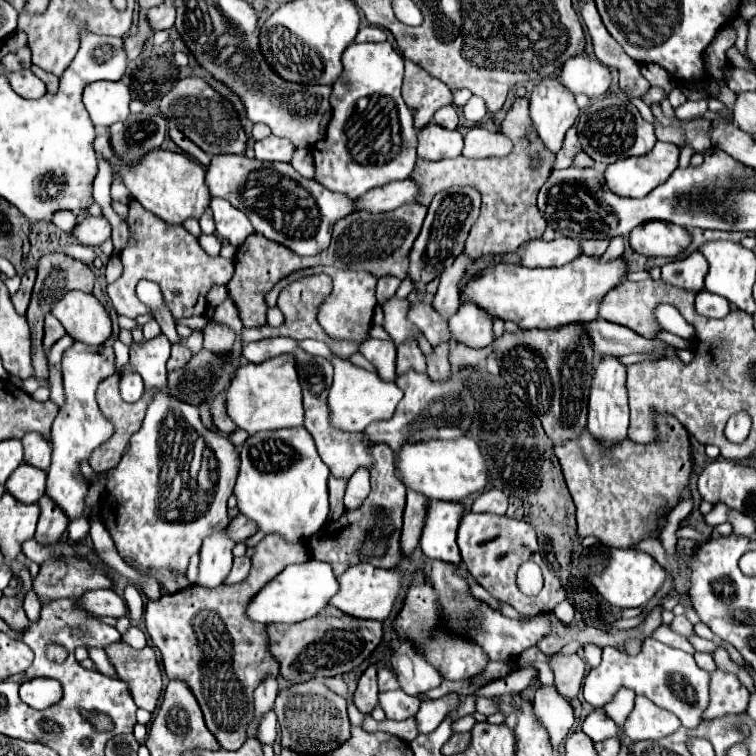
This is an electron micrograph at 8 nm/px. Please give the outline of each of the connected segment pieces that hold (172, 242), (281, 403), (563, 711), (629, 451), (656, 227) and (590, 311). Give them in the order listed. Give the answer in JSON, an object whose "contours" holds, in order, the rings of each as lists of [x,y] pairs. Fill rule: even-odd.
{"contours":[[[[130,201],[130,211],[126,217],[130,239],[128,245],[120,253],[120,261],[124,265],[124,273],[118,281],[108,285],[108,297],[118,315],[136,319],[138,315],[150,313],[150,309],[140,303],[136,297],[136,283],[140,279],[152,279],[162,287],[164,299],[174,317],[192,317],[204,315],[206,311],[206,293],[214,283],[226,285],[234,275],[234,261],[224,257],[210,257],[184,227],[166,227],[156,221],[154,215],[144,213],[138,201]]],[[[278,355],[274,359],[268,359],[264,363],[244,363],[234,379],[232,385],[226,391],[226,411],[234,425],[238,429],[244,429],[248,435],[254,435],[258,431],[270,431],[270,429],[284,429],[284,427],[300,427],[304,423],[304,409],[302,409],[302,391],[298,383],[296,363],[290,355]]],[[[540,685],[534,699],[534,711],[538,721],[546,727],[552,745],[558,747],[574,725],[572,705],[558,693],[556,685]]],[[[658,415],[654,417],[656,423],[656,441],[652,443],[636,443],[632,439],[624,439],[620,443],[610,445],[604,449],[602,441],[594,439],[588,429],[582,431],[576,439],[568,439],[560,445],[554,445],[554,453],[560,461],[566,485],[570,489],[570,495],[576,505],[576,521],[578,521],[578,535],[598,537],[604,545],[620,547],[620,549],[632,549],[634,543],[638,543],[644,537],[654,537],[656,529],[660,525],[660,517],[656,517],[656,509],[662,503],[676,505],[682,489],[688,485],[690,473],[692,473],[692,457],[690,457],[690,441],[688,431],[682,427],[682,423],[672,415]]],[[[642,223],[640,227],[634,227],[628,237],[630,247],[638,255],[646,257],[676,257],[682,253],[688,243],[690,235],[686,229],[672,225],[672,223]]],[[[580,255],[574,263],[554,269],[498,263],[468,281],[460,293],[460,301],[476,303],[492,319],[512,321],[520,329],[556,329],[572,321],[594,321],[602,297],[622,281],[626,281],[626,267],[620,259],[604,263],[598,257]]]]}

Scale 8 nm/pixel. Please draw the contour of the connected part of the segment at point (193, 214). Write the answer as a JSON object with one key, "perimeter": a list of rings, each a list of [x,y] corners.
{"perimeter":[[[106,133],[98,135],[92,147],[96,153],[100,153],[104,159],[108,159],[118,169],[132,197],[138,199],[146,211],[152,211],[164,223],[182,225],[186,219],[200,219],[202,213],[208,209],[212,197],[204,181],[204,167],[198,165],[194,159],[186,157],[184,153],[172,153],[172,151],[158,149],[146,155],[146,159],[138,163],[138,167],[118,167],[118,159],[110,155],[110,139]]]}

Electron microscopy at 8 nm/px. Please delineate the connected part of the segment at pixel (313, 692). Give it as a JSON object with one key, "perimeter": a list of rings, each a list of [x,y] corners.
{"perimeter":[[[306,681],[278,693],[274,711],[280,723],[282,747],[302,755],[326,755],[350,739],[350,719],[346,699],[328,689],[322,681]]]}

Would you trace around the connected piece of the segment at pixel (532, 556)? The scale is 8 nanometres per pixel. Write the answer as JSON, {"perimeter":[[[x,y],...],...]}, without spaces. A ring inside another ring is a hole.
{"perimeter":[[[468,513],[468,515],[464,515],[460,529],[458,529],[458,547],[460,547],[462,561],[468,569],[468,573],[486,591],[490,591],[498,601],[512,605],[516,611],[520,611],[524,615],[550,613],[562,599],[566,599],[566,593],[562,593],[560,579],[548,569],[548,563],[540,555],[534,527],[526,521],[512,519],[506,515],[492,515],[492,513]],[[524,561],[534,561],[542,569],[544,587],[536,597],[528,597],[528,595],[520,593],[518,585],[516,585],[516,571]]]}

